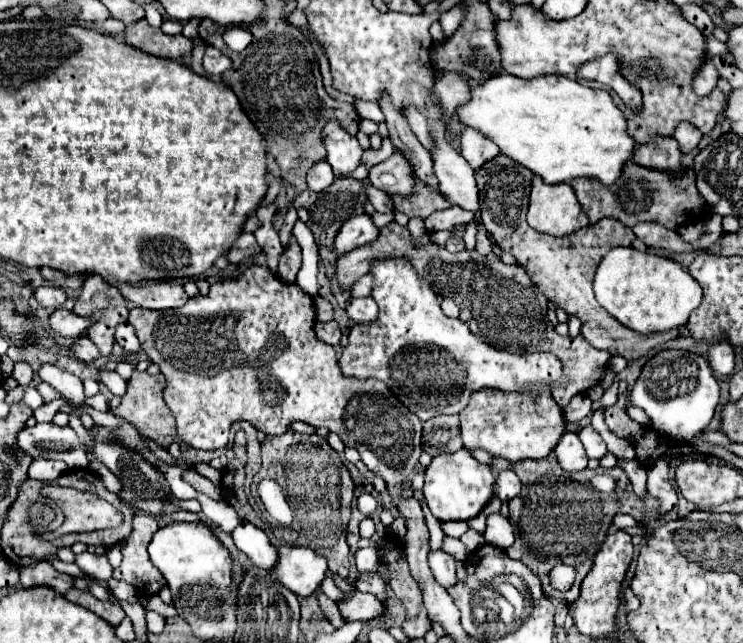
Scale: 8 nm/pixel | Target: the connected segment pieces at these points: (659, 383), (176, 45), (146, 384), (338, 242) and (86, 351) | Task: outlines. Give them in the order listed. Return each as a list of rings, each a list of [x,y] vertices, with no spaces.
[[[660,350],[650,358],[630,390],[630,404],[642,408],[658,434],[688,442],[710,424],[720,398],[720,386],[704,356],[686,350]]]
[[[144,18],[126,26],[124,42],[148,54],[172,58],[172,60],[192,50],[192,42],[188,38],[184,38],[182,34],[176,34],[176,36],[162,34],[158,28],[152,28]]]
[[[132,372],[132,378],[128,380],[128,390],[122,396],[122,402],[116,410],[112,410],[116,416],[126,418],[130,424],[134,424],[138,428],[138,432],[142,432],[144,436],[152,438],[154,442],[162,444],[164,448],[170,446],[170,442],[180,442],[176,428],[174,428],[174,414],[166,408],[166,402],[162,398],[162,392],[166,388],[166,380],[162,374],[150,376],[148,372]]]
[[[360,214],[354,216],[350,220],[346,220],[342,224],[342,228],[338,230],[336,238],[334,238],[334,254],[342,256],[366,242],[372,242],[378,236],[378,228],[374,226],[374,222],[370,220],[368,214]]]
[[[82,336],[80,340],[76,340],[70,350],[72,350],[72,352],[76,354],[76,358],[82,360],[82,362],[92,362],[92,360],[100,358],[98,346],[96,346],[88,336]]]

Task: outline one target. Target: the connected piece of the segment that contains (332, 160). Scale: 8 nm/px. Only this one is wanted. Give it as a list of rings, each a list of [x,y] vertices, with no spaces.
[[[330,120],[324,128],[324,138],[326,138],[326,150],[328,150],[328,164],[334,168],[336,174],[350,174],[358,168],[362,162],[362,146],[358,144],[356,136],[350,136],[340,128],[336,120]]]

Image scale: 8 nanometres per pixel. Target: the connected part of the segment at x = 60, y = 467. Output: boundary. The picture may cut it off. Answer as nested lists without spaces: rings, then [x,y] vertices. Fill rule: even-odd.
[[[34,460],[28,468],[28,478],[40,480],[40,482],[50,482],[50,480],[56,480],[58,476],[62,476],[66,470],[68,470],[68,466],[62,464],[62,460]]]

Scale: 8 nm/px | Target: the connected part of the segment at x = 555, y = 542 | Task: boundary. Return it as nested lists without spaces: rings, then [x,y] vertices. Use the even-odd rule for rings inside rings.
[[[548,454],[542,460],[526,460],[514,464],[514,472],[522,478],[522,494],[524,500],[520,520],[514,524],[514,544],[506,548],[506,554],[510,558],[522,560],[538,578],[542,584],[542,590],[546,597],[551,597],[560,602],[576,600],[580,594],[580,582],[588,574],[594,554],[602,546],[606,538],[606,528],[612,524],[612,518],[616,512],[630,514],[638,520],[638,526],[646,526],[646,520],[642,518],[642,500],[636,498],[632,492],[624,506],[618,506],[616,496],[622,494],[620,480],[616,480],[614,494],[604,494],[592,488],[590,478],[594,476],[594,470],[582,470],[582,472],[566,472],[560,468],[554,454]],[[556,564],[574,564],[578,568],[576,580],[572,588],[566,592],[556,592],[550,588],[548,572]]]

